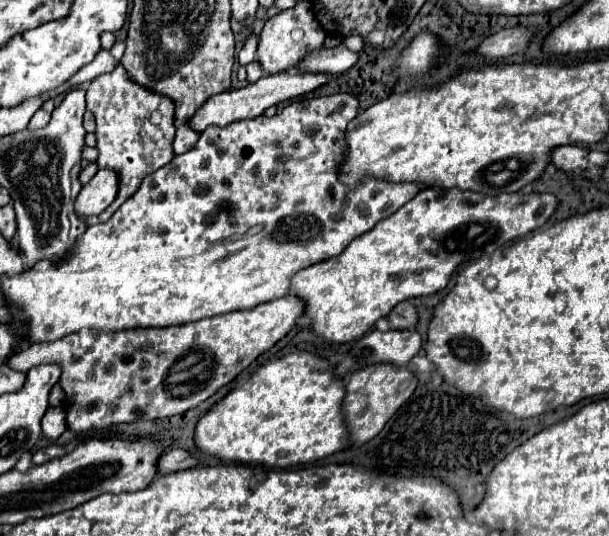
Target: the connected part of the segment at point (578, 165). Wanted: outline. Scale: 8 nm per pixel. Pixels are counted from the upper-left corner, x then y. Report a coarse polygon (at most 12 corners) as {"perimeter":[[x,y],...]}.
{"perimeter":[[561,145],[551,163],[563,171],[587,167],[587,149]]}

